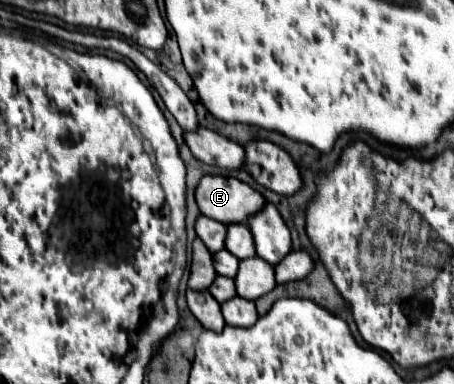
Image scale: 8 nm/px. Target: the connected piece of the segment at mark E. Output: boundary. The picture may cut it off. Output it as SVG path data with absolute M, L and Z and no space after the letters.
M205 175L195 189L195 201L201 215L209 219L233 219L219 221L225 225L243 223L251 211L259 211L265 203L263 195L247 183L221 175Z

